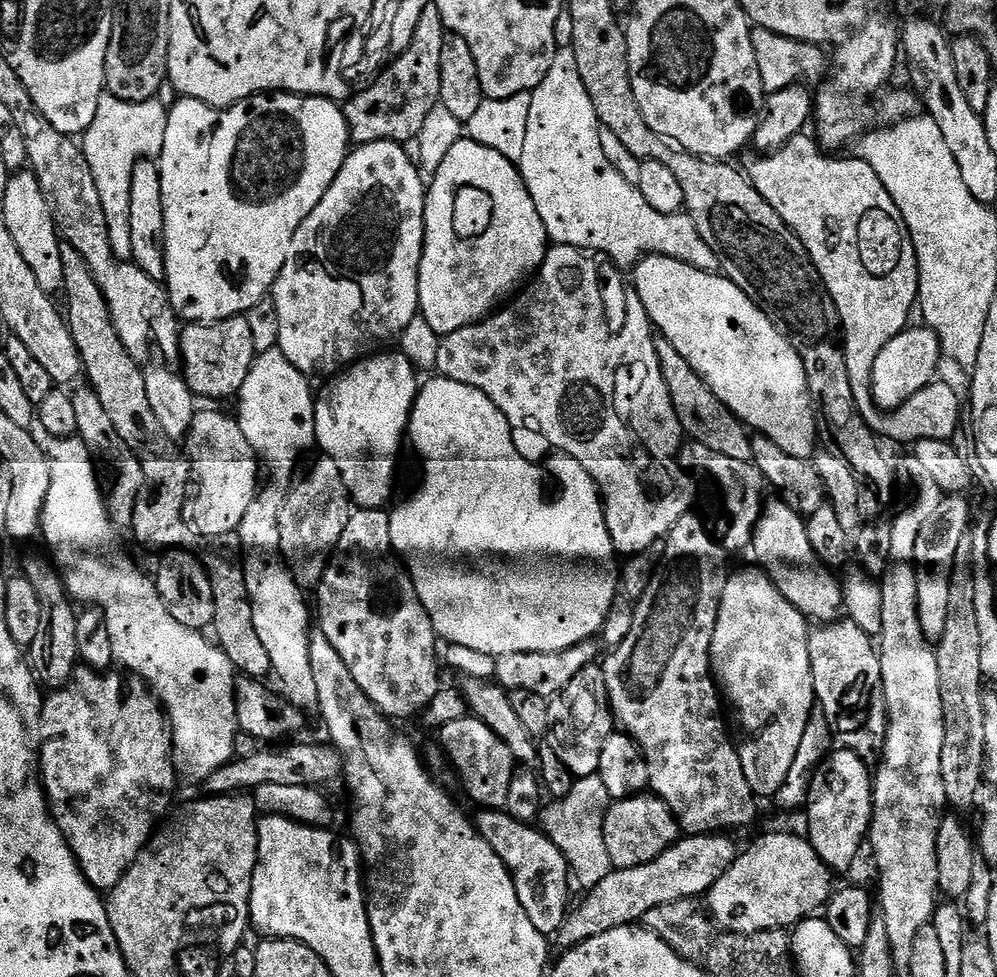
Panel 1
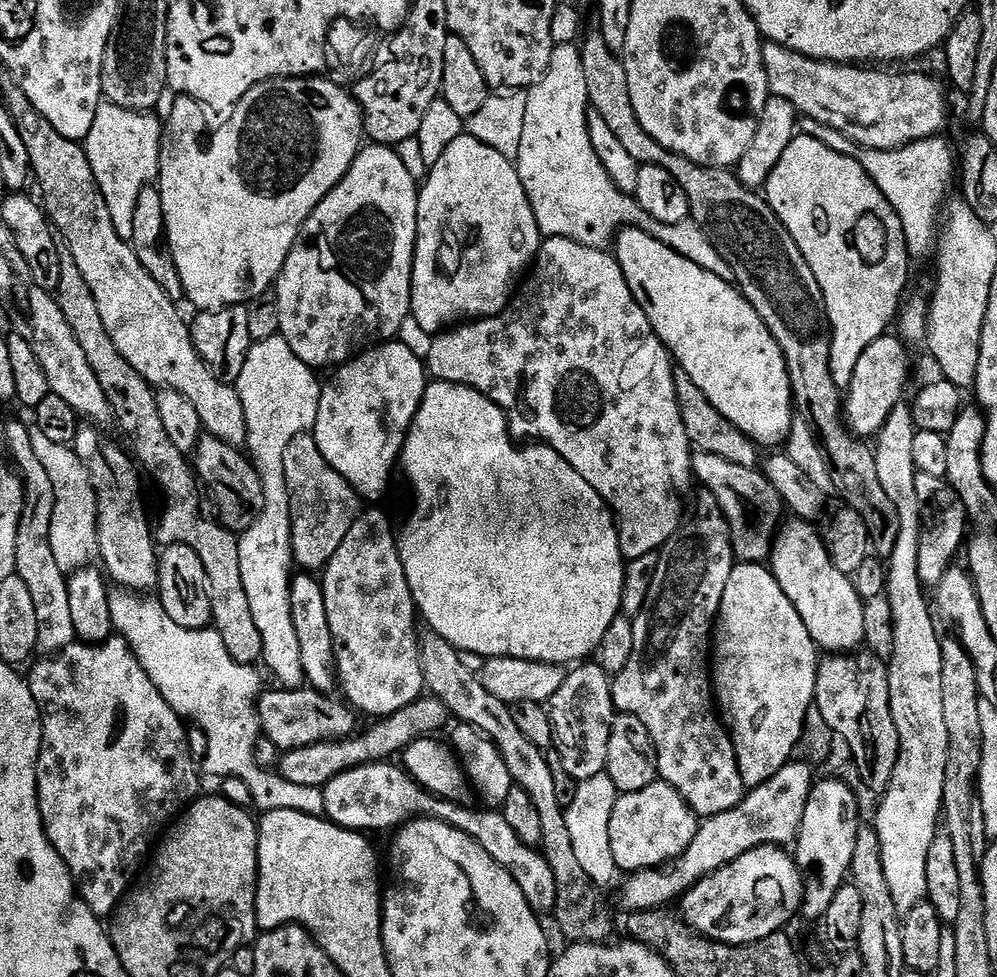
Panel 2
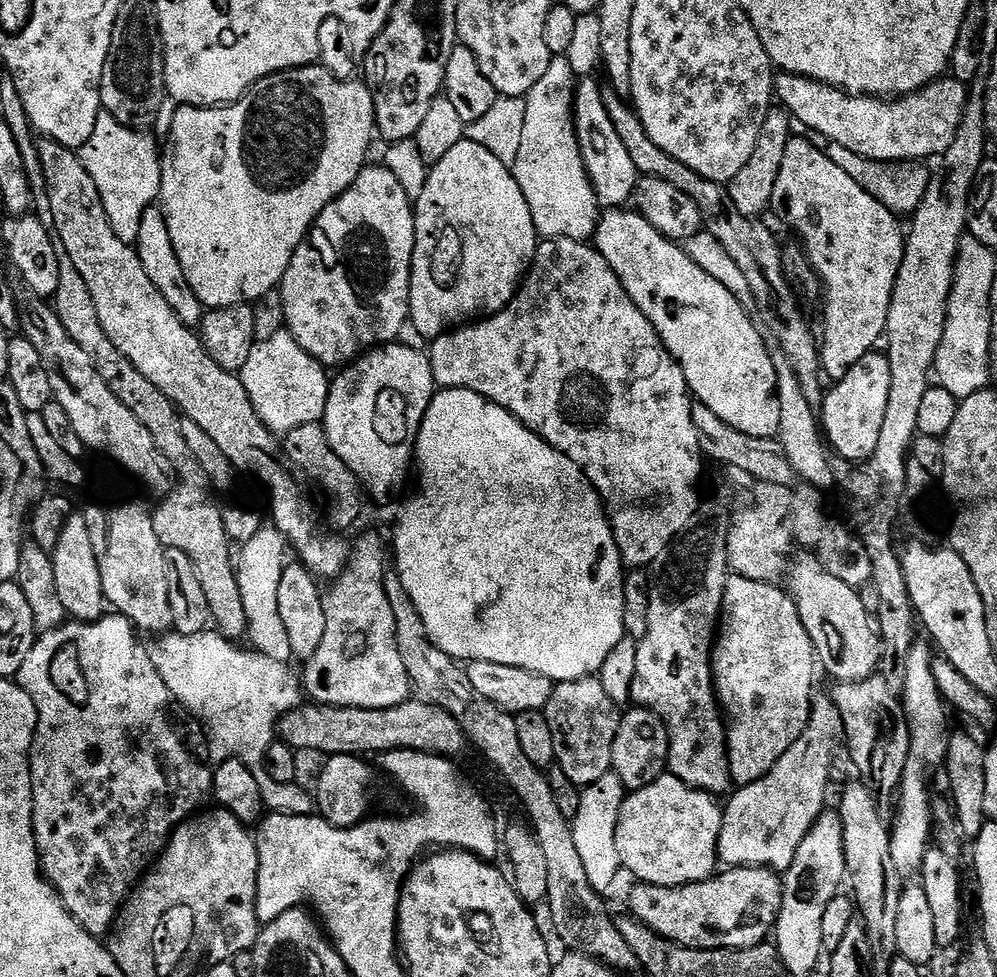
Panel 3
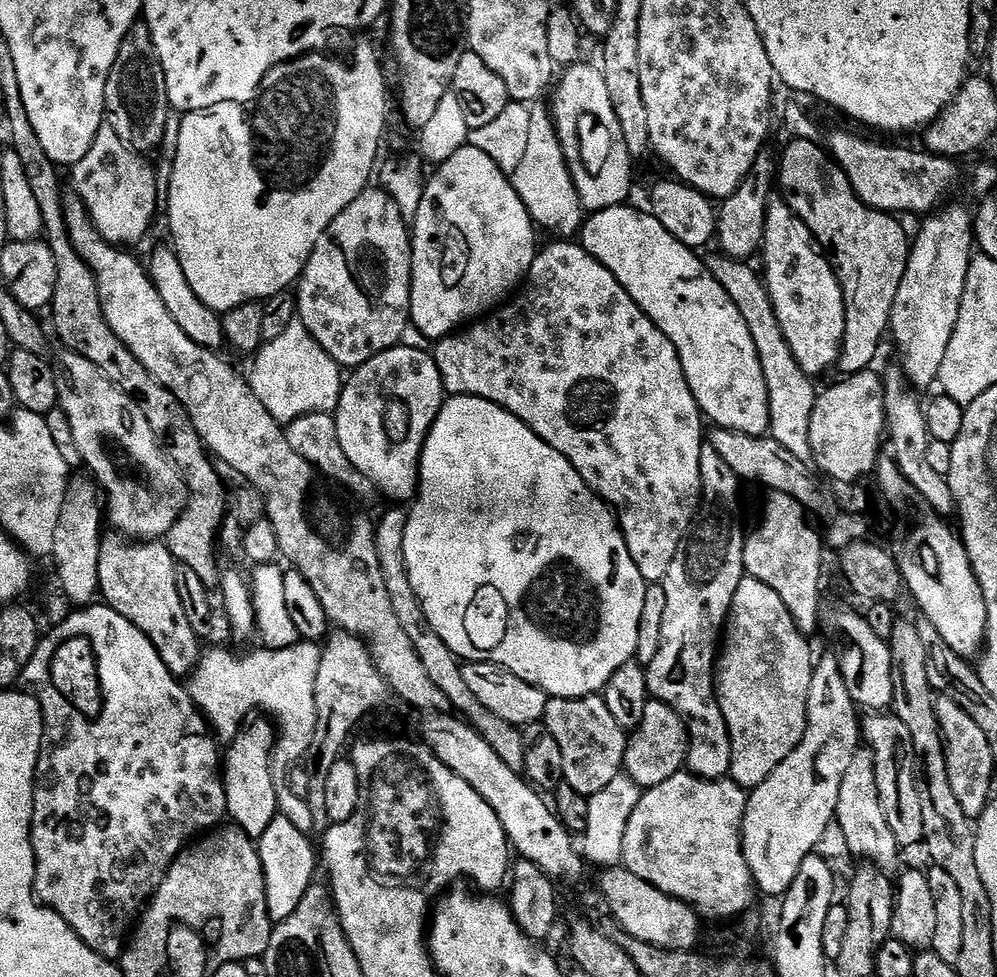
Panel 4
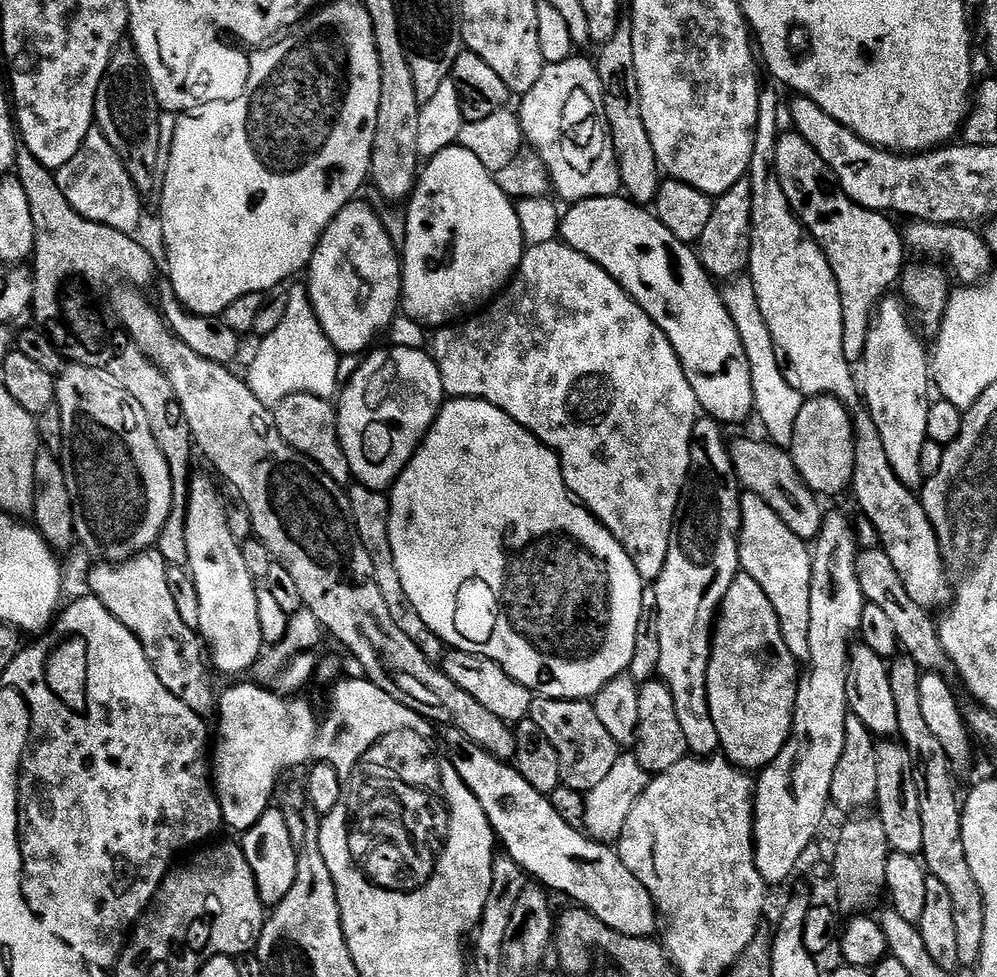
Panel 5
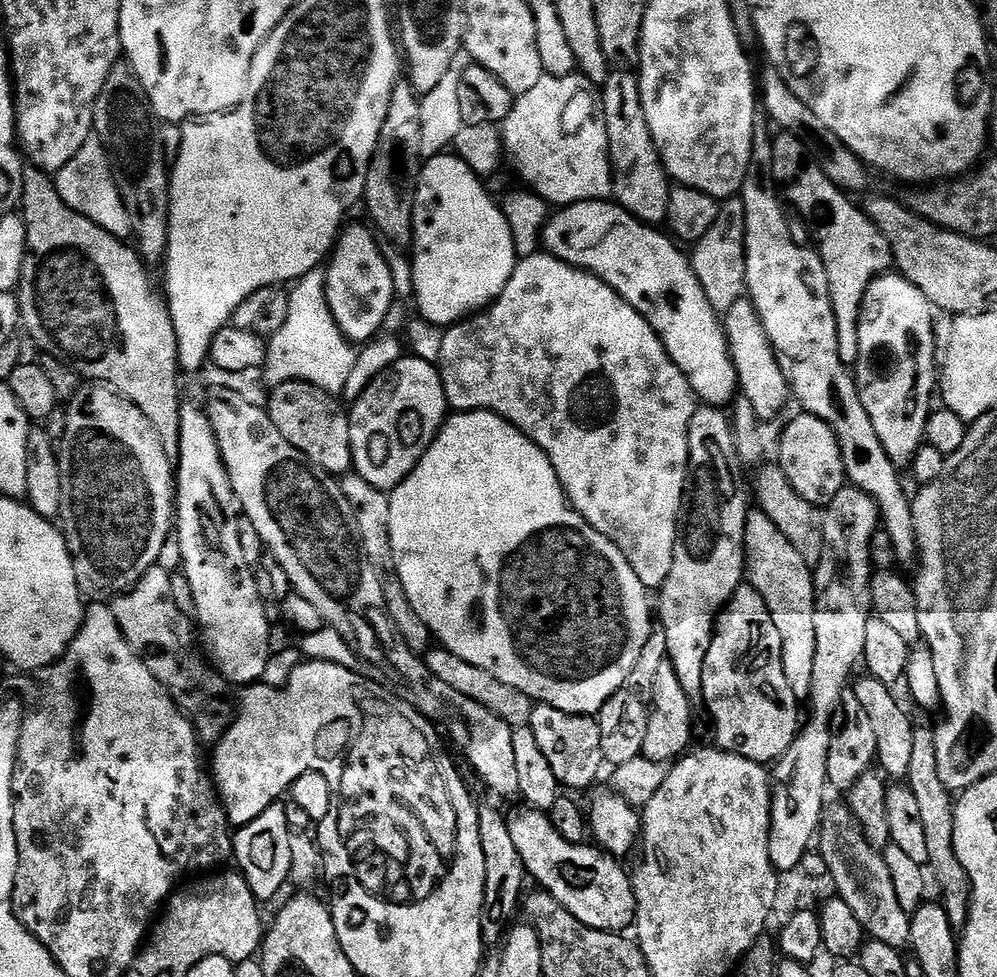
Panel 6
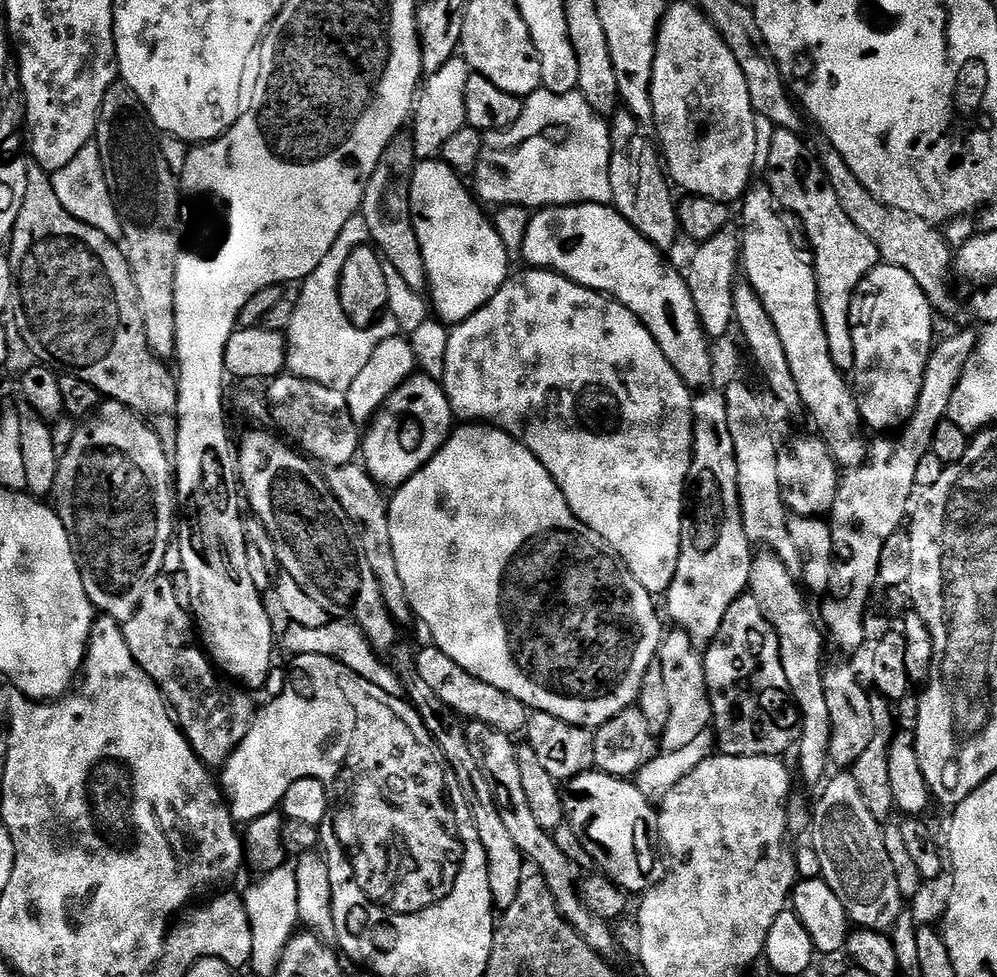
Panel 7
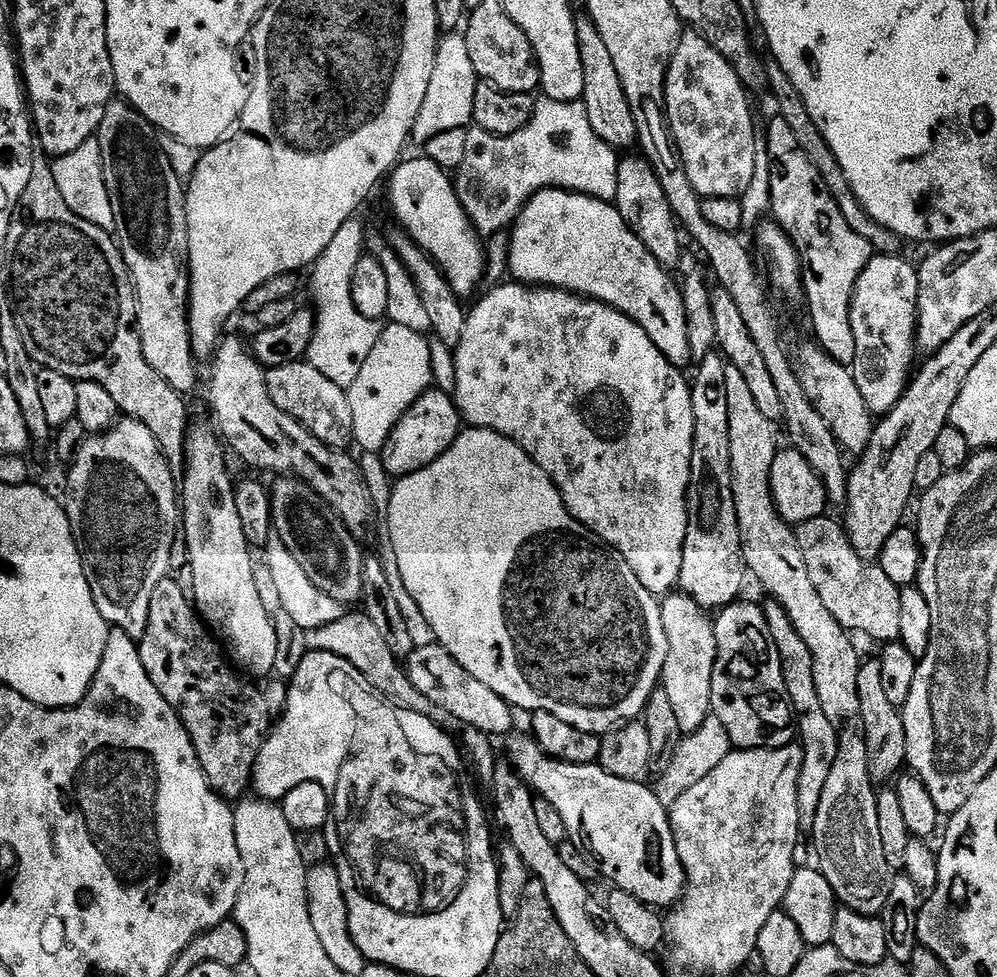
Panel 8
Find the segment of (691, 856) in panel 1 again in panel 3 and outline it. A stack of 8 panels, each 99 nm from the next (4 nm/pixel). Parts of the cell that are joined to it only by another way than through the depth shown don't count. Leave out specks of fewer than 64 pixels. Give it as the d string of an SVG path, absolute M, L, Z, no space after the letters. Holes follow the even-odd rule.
M817 695L812 702L812 717L798 742L794 742L794 746L790 746L790 750L782 754L779 762L761 780L737 787L727 797L729 800L728 804L726 800L722 808L724 821L716 846L716 855L721 865L734 868L771 868L777 874L787 872L794 862L794 854L798 854L798 846L802 846L802 838L806 838L817 817L825 811L824 799L828 796L828 779L832 776L832 755L839 744L841 747L844 739L844 723L842 714L838 714L838 706L831 695Z

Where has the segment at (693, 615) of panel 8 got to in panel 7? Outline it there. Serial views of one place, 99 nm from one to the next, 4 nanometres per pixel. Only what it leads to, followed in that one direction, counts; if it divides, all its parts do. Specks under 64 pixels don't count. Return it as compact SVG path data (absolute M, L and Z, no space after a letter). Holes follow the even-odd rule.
M672 630L660 641L658 661L662 668L662 677L669 699L669 721L665 732L659 737L663 751L680 750L689 742L694 742L698 734L709 731L712 719L712 703L708 697L706 674L704 673L704 657L701 649L692 643L688 635L679 630Z

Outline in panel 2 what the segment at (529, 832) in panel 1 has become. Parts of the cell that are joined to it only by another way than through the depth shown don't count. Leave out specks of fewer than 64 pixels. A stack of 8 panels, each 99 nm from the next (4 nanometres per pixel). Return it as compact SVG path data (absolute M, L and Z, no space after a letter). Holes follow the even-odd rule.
M396 762L363 764L354 770L346 770L342 774L338 774L338 778L330 778L330 782L322 789L322 795L324 795L324 800L322 796L323 815L333 824L340 828L347 828L349 832L355 834L380 832L383 828L396 830L413 818L441 820L446 822L446 826L454 826L454 830L462 830L470 838L474 838L474 842L478 842L478 846L482 846L482 850L486 850L486 854L490 854L490 858L494 858L494 862L498 862L498 866L502 866L502 870L506 870L506 874L510 874L510 878L514 878L514 882L518 882L518 890L522 890L526 902L537 914L555 913L558 886L554 882L554 870L550 870L550 862L546 862L543 851L526 846L526 842L522 842L522 838L518 838L518 834L514 834L514 830L506 823L503 811L481 810L482 812L475 812L474 809L468 808L472 806L465 806L454 800L433 796L428 789L423 788Z

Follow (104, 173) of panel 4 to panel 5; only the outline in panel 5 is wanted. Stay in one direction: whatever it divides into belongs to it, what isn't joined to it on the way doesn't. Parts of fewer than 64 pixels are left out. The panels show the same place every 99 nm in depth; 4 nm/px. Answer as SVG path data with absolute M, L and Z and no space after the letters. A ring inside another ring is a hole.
M93 126L88 131L78 154L74 154L74 158L70 158L70 162L56 172L56 181L62 194L66 194L66 202L70 202L72 209L90 222L98 222L129 234L137 231L141 193L136 191L122 158L118 158L114 146L106 142L99 128Z

